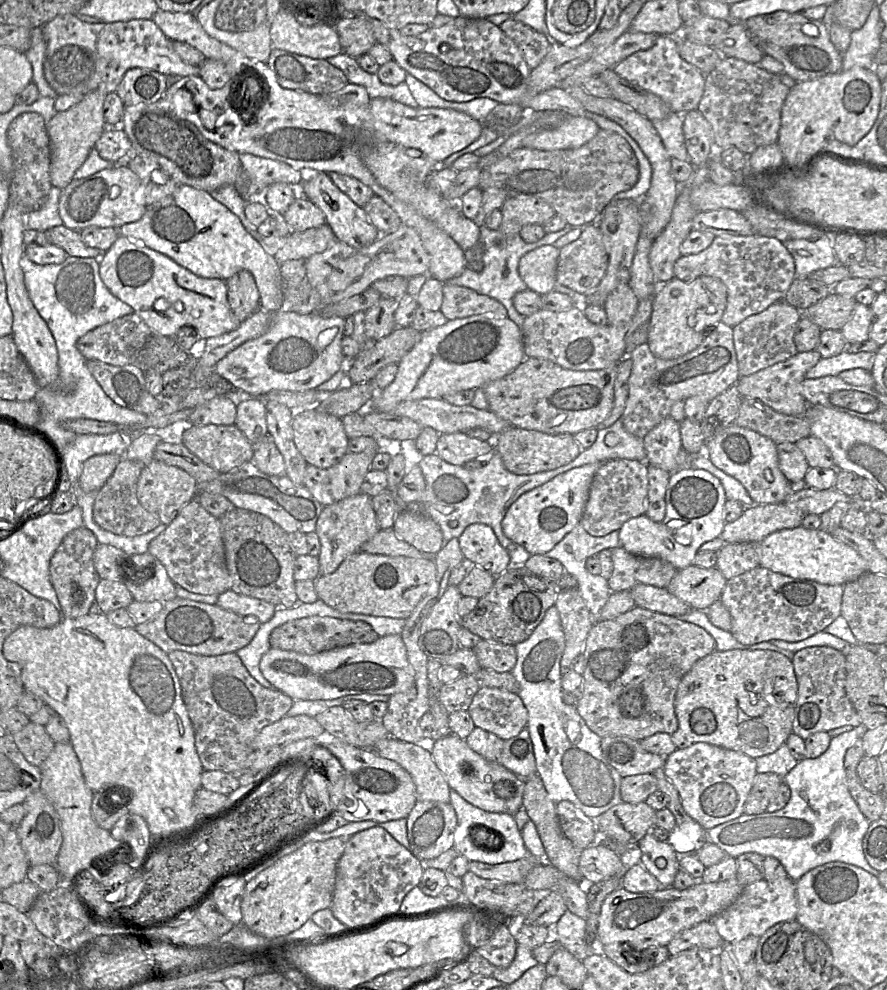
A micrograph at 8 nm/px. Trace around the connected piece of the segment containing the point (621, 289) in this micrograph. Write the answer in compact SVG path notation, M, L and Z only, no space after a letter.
M629 283L619 285L608 295L603 305L608 324L623 325L629 322L636 312L638 302Z

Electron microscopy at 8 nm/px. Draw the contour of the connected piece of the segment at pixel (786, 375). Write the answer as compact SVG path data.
M817 350L798 352L796 355L773 366L760 370L752 375L741 377L737 383L743 398L759 400L776 412L788 416L803 416L810 406L801 394L801 383L806 379L806 373L821 359Z

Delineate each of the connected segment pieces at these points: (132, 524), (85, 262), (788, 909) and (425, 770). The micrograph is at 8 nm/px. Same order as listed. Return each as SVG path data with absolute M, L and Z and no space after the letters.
M123 458L112 476L97 492L93 506L93 518L100 527L114 534L134 537L150 532L160 525L161 521L147 511L137 497L138 480L146 464Z
M24 254L19 265L24 275L24 283L29 297L40 316L47 323L56 342L59 356L59 376L56 382L47 387L39 386L34 398L41 408L42 418L53 416L57 421L90 419L115 423L120 427L141 428L141 423L144 423L148 416L121 407L107 396L91 374L87 365L88 360L77 348L78 339L87 332L117 318L134 313L134 309L130 305L115 297L103 283L99 274L99 259L68 256L61 264L38 265Z
M789 877L774 881L758 880L744 886L736 900L711 920L726 944L747 936L763 935L773 925L796 918L798 908L795 881Z
M391 736L378 741L372 750L405 769L415 784L417 801L450 803L450 788L428 749Z

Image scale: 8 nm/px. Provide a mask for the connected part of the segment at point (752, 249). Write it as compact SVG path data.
M758 235L715 237L712 244L702 252L681 255L674 264L674 278L692 281L700 276L721 280L727 288L727 305L721 321L735 327L746 318L766 310L771 305L783 301L795 277L795 262L782 242L775 238Z

